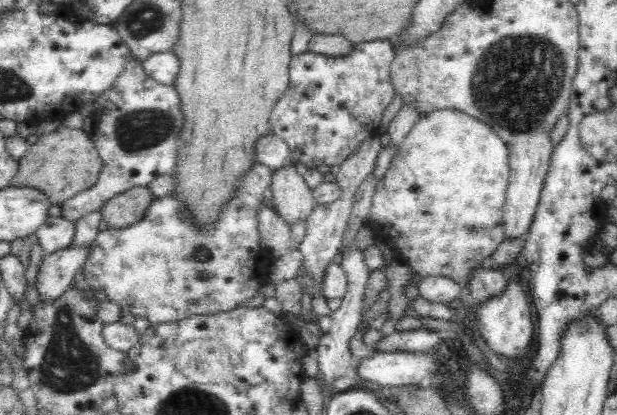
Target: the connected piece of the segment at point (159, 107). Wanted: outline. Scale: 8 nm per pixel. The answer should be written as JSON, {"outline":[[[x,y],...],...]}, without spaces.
{"outline":[[[134,57],[127,60],[121,73],[115,79],[115,83],[99,95],[94,102],[94,107],[95,110],[91,115],[93,129],[90,139],[97,149],[103,167],[99,170],[97,181],[91,187],[59,204],[61,207],[60,217],[73,224],[79,219],[99,211],[107,199],[122,194],[123,191],[132,187],[146,186],[161,175],[172,175],[175,163],[177,163],[177,138],[181,133],[181,127],[183,127],[179,94],[172,85],[163,85],[149,77],[142,68],[142,62]]]}

